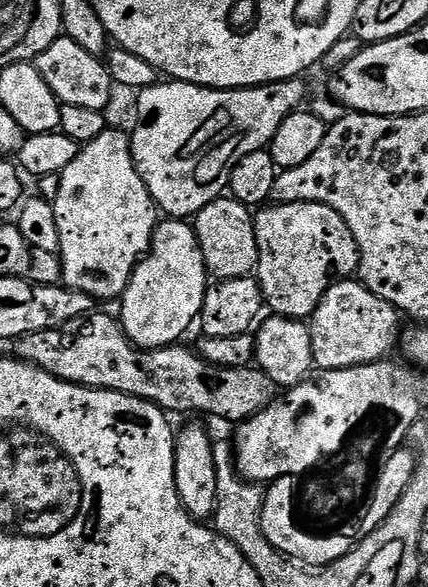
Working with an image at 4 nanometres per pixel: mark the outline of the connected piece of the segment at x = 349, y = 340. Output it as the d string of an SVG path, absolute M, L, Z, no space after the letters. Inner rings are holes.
M360 279L338 280L323 294L308 321L313 363L318 369L343 370L384 361L402 335L402 313L395 305L367 290ZM398 335L398 336L397 336Z

